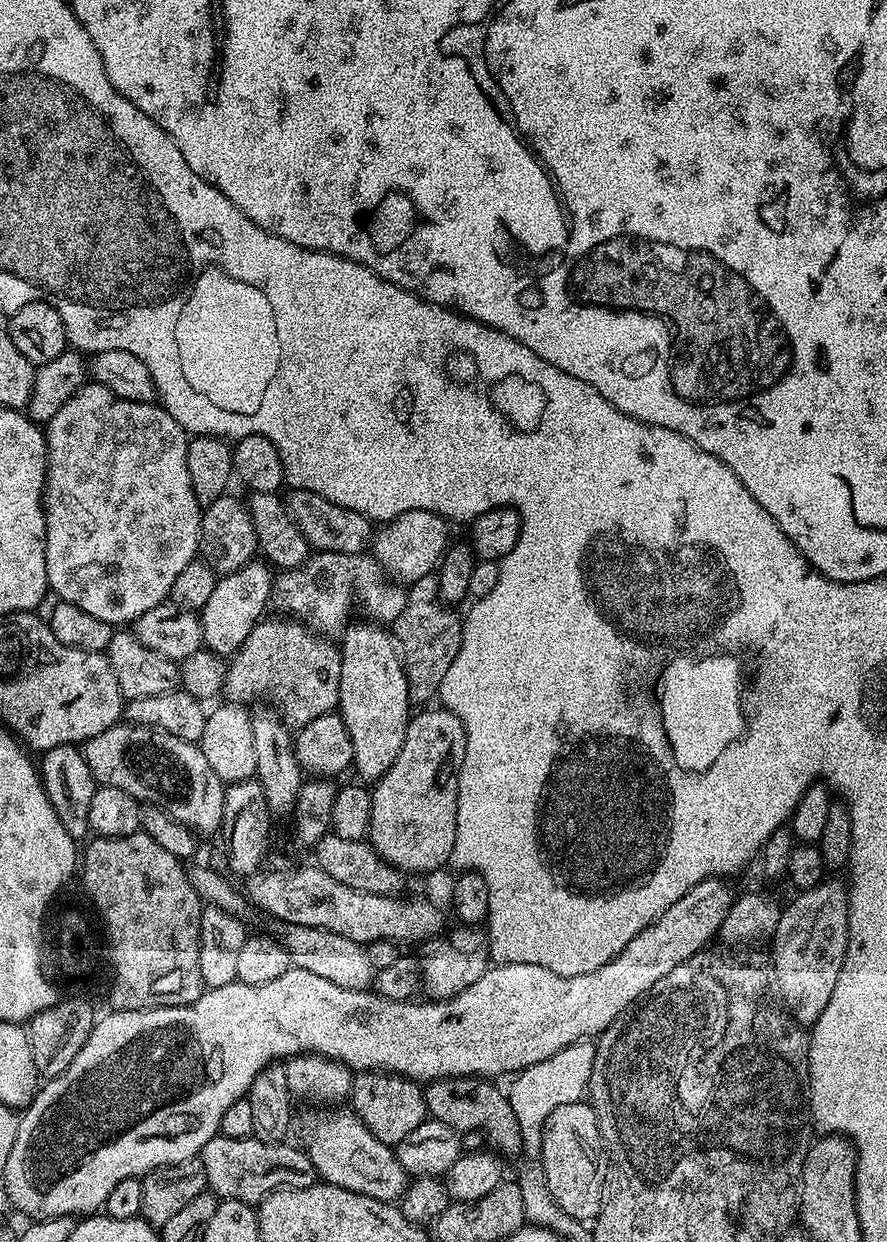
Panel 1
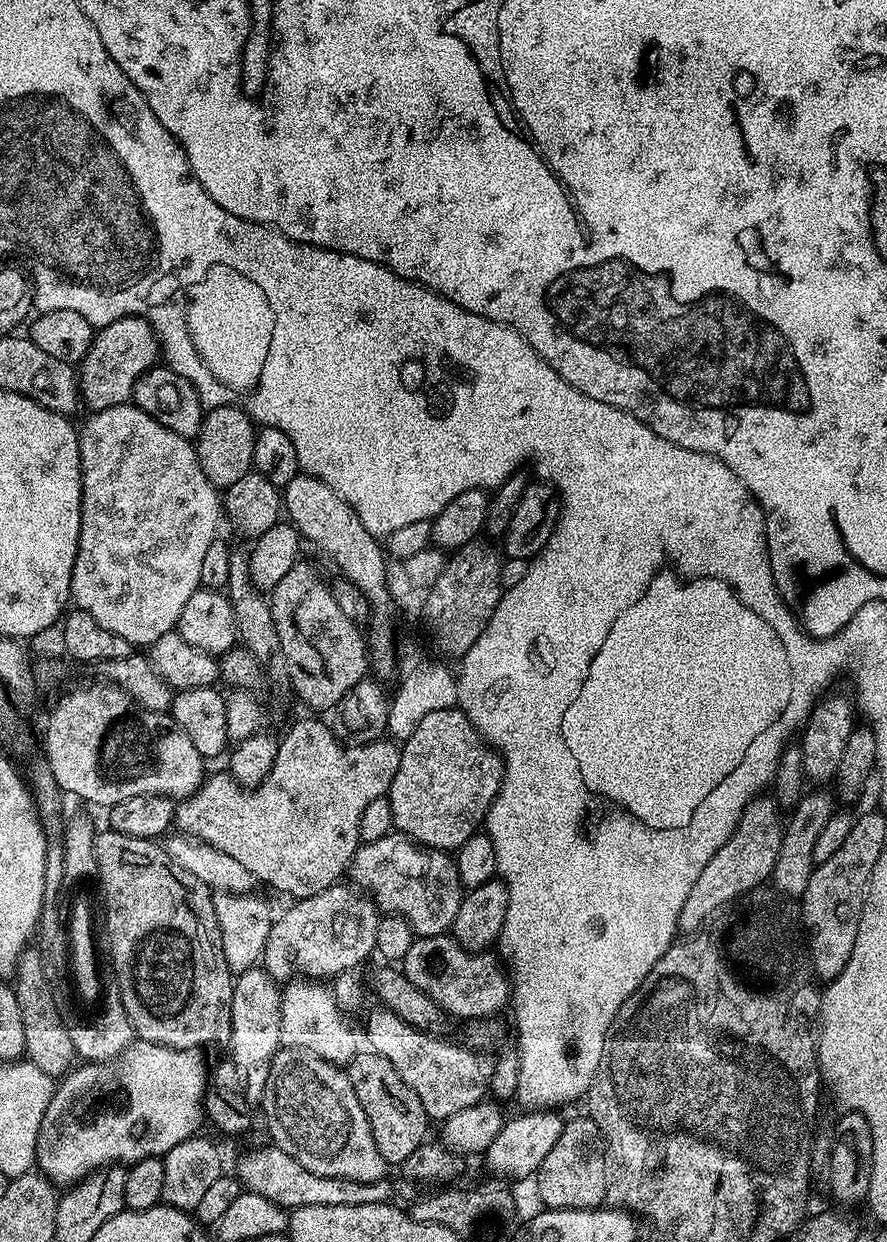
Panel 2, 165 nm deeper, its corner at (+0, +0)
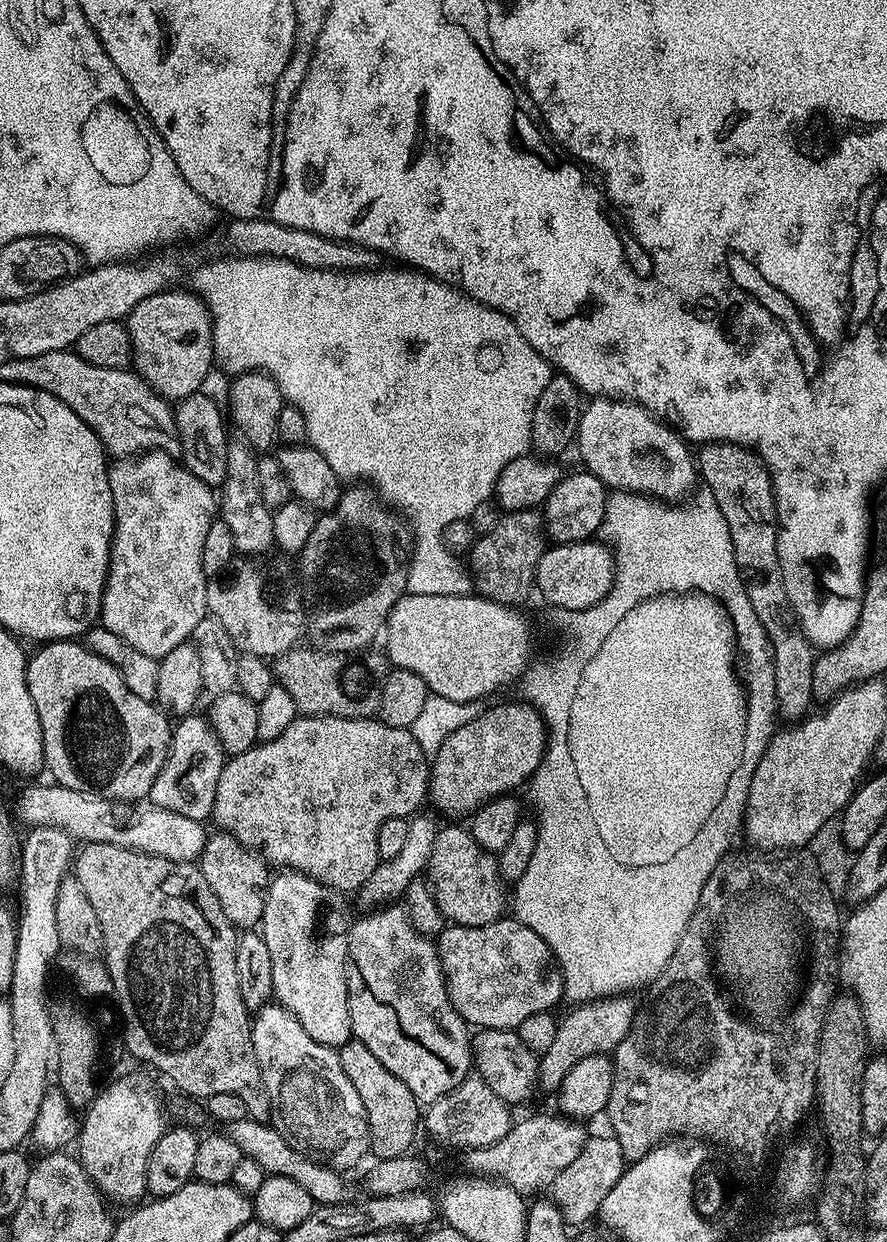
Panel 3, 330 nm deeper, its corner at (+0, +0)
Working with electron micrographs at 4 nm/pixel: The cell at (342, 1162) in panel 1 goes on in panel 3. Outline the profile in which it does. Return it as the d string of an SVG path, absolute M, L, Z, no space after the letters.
M276 1002L255 1015L252 1041L268 1095L270 1123L298 1154L306 1154L306 1158L337 1170L352 1168L364 1155L369 1155L366 1110L358 1090L354 1090L354 1082L342 1070L337 1049L314 1042L302 1030L302 1022Z

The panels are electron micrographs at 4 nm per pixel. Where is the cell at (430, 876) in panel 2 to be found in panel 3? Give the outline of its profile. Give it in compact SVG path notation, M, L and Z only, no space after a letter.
M441 827L437 831L427 862L426 883L445 921L462 926L486 926L501 919L504 894L500 890L502 881L496 856L480 848L467 827Z

